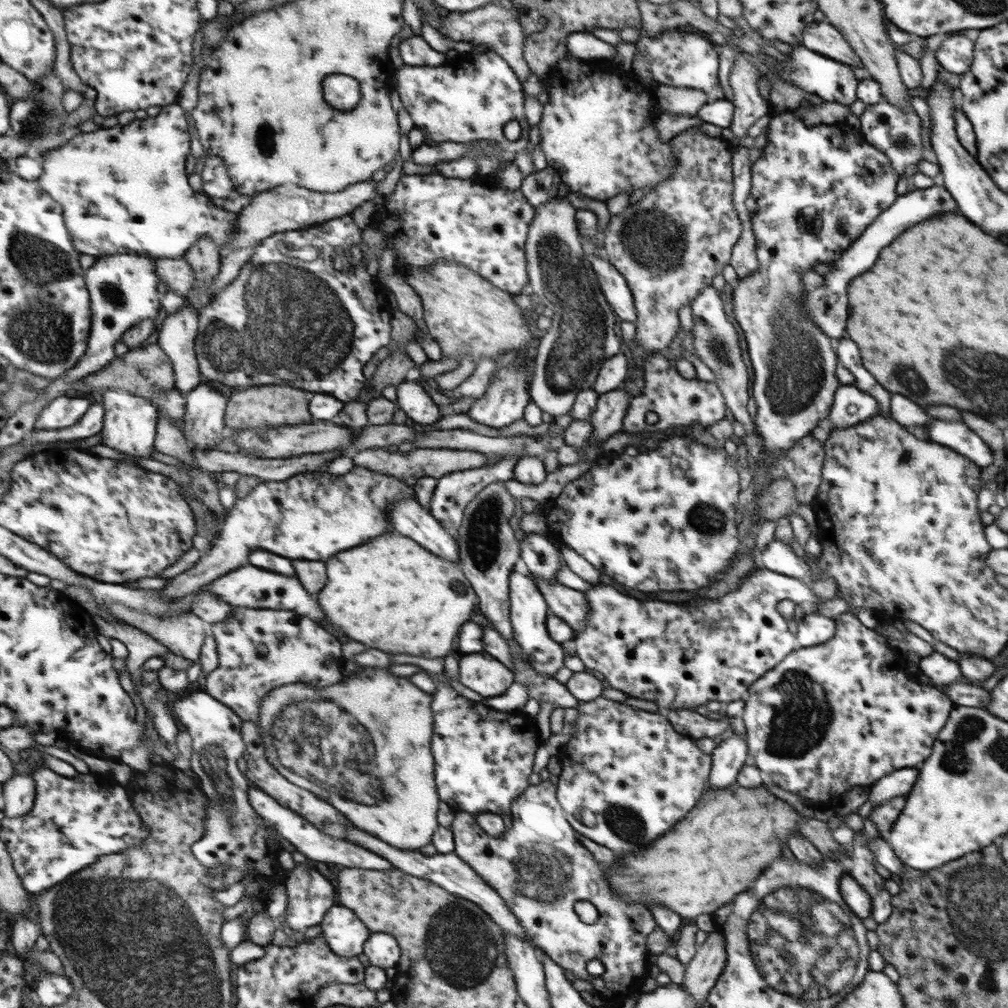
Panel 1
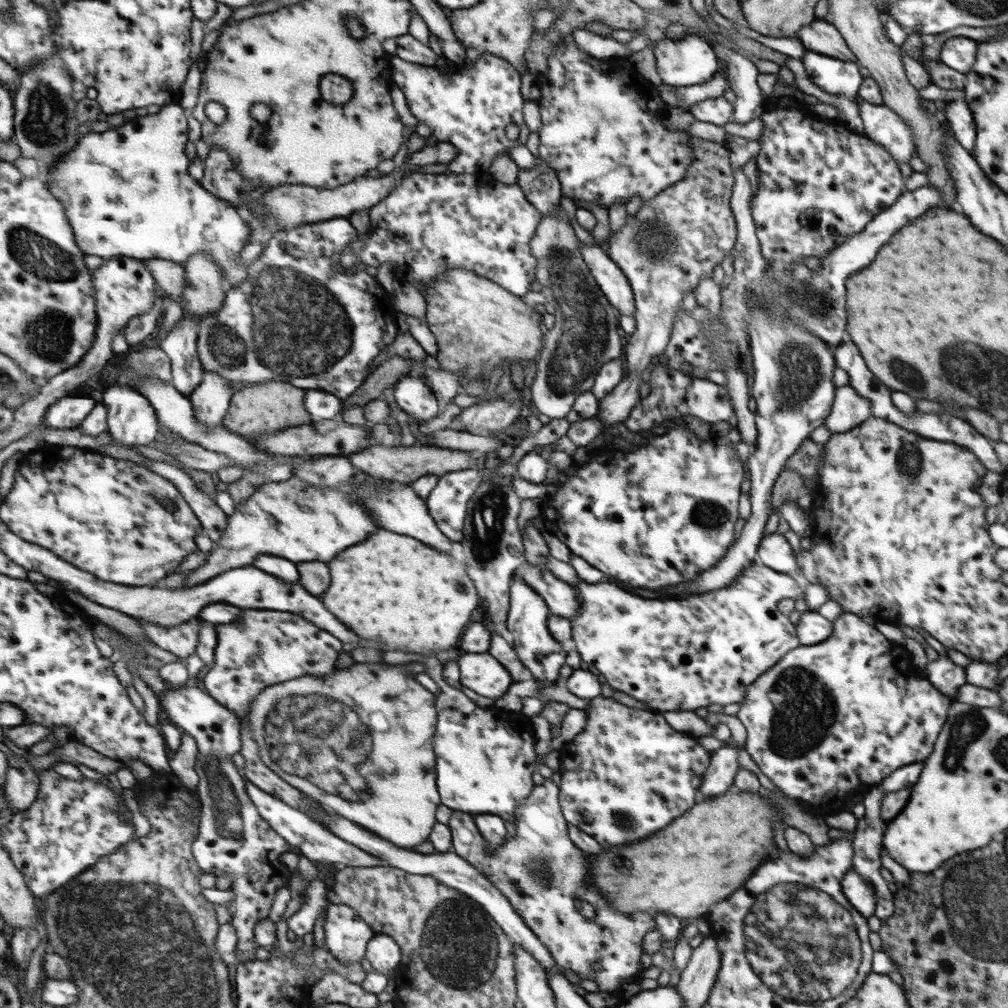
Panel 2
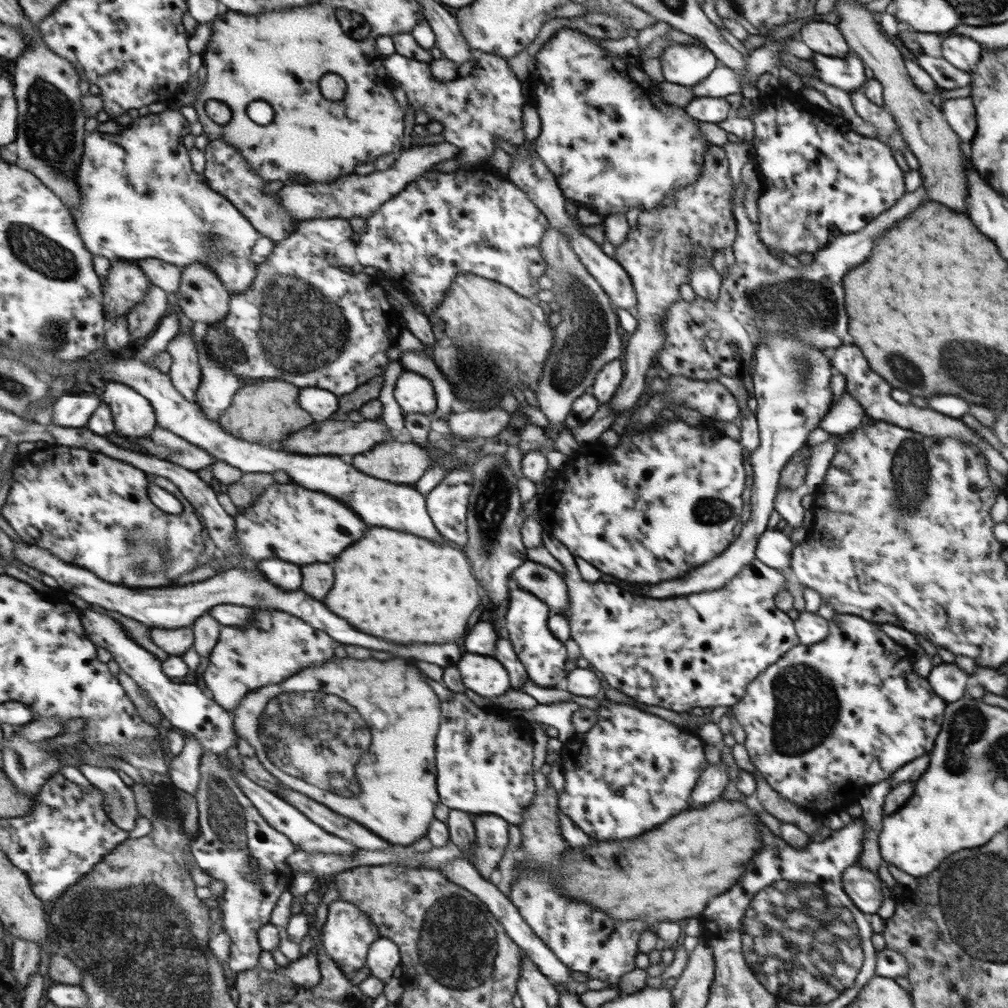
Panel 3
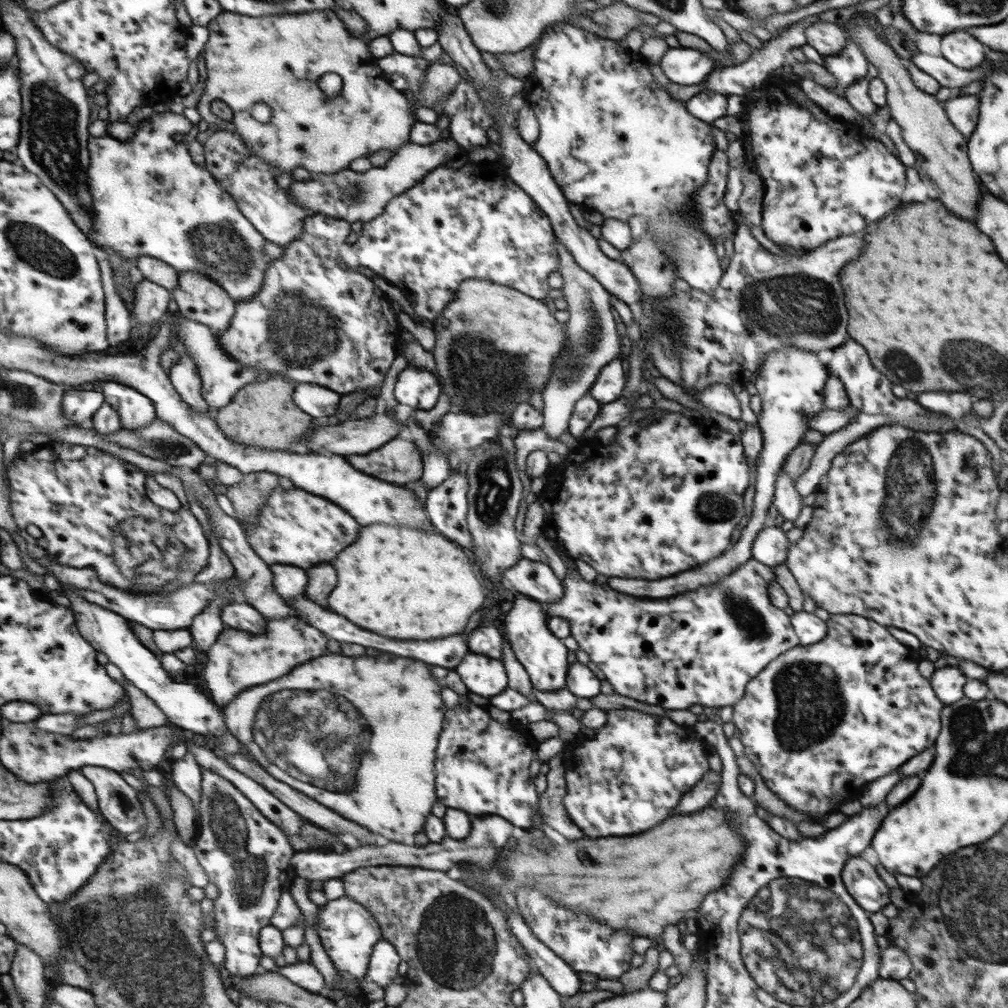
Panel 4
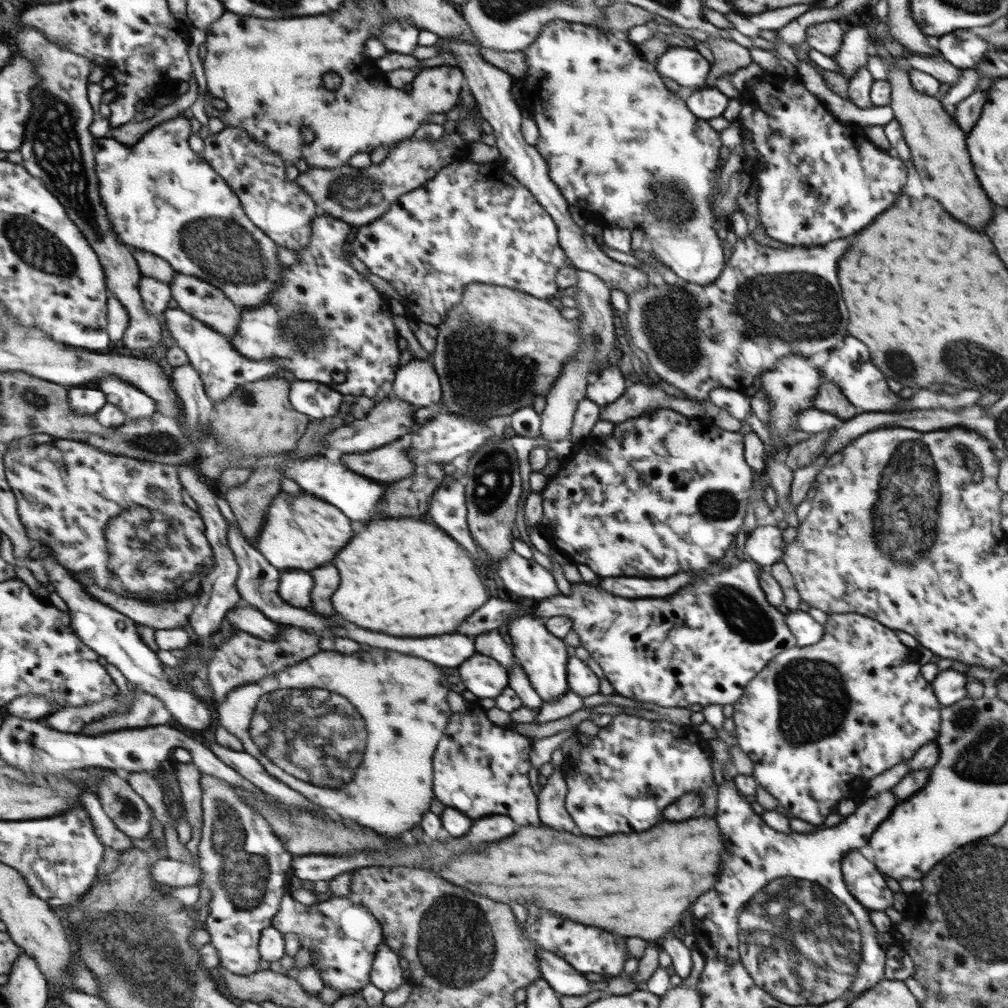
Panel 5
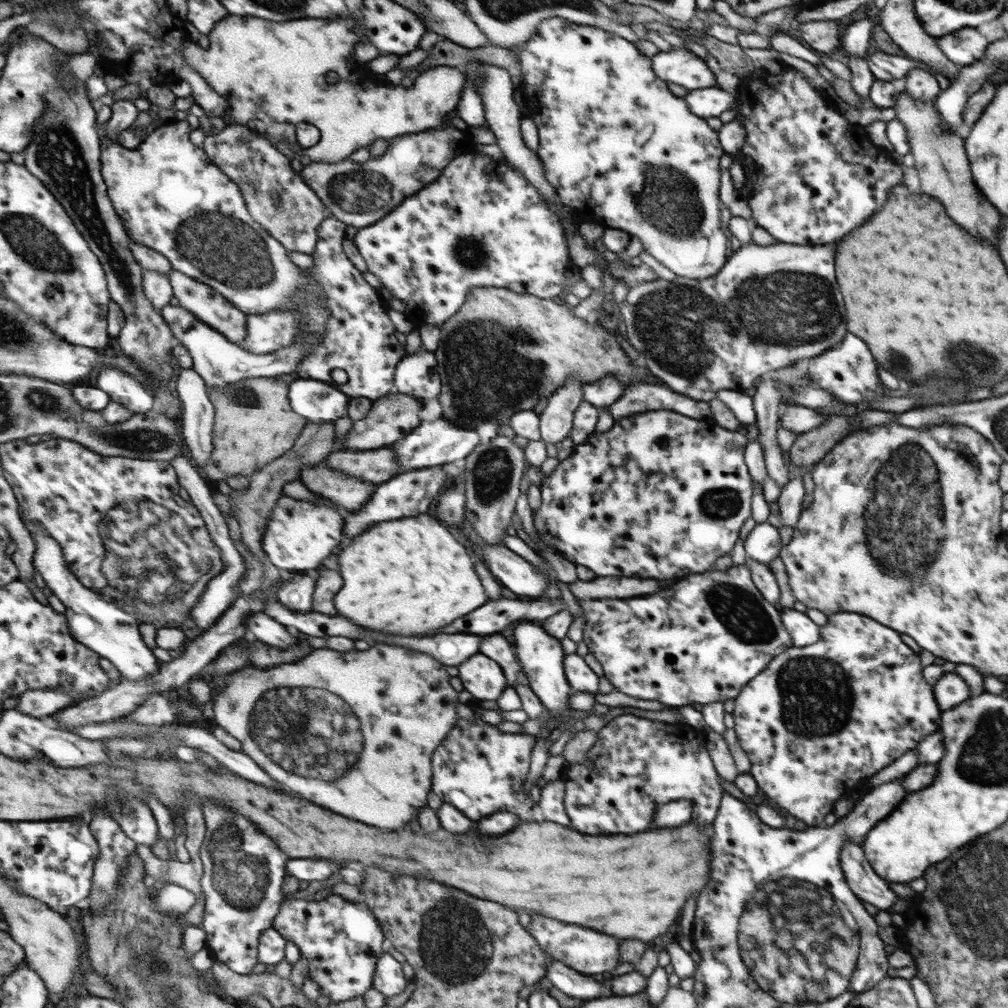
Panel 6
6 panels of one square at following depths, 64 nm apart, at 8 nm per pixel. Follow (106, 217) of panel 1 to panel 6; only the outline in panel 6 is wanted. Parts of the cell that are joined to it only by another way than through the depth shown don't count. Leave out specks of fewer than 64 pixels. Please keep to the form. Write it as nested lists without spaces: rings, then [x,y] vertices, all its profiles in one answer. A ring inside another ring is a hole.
[[[178,116],[156,127],[135,149],[124,148],[119,142],[107,140],[103,136],[101,172],[107,183],[109,196],[132,241],[154,248],[171,261],[175,270],[212,286],[223,293],[239,310],[248,315],[268,315],[277,311],[295,311],[298,314],[300,330],[293,347],[282,349],[267,357],[248,352],[241,345],[230,342],[223,333],[211,328],[180,304],[168,304],[163,308],[164,319],[168,321],[180,345],[189,348],[195,362],[194,370],[205,379],[208,388],[222,390],[246,379],[287,378],[291,372],[298,372],[301,362],[307,355],[313,354],[315,348],[325,340],[332,312],[328,310],[328,304],[324,304],[320,295],[317,295],[322,288],[316,284],[316,280],[312,280],[306,270],[293,264],[287,253],[288,248],[285,248],[260,221],[253,218],[240,185],[220,169],[203,146],[192,141],[191,135],[189,122]]]

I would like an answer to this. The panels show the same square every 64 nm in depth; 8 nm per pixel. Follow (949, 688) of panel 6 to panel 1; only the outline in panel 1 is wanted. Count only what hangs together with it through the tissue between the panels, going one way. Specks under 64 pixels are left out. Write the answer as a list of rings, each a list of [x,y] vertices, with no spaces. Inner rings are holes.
[[[933,651],[929,656],[921,657],[917,665],[922,676],[927,676],[934,682],[933,686],[941,687],[959,682],[963,675],[956,661],[947,659],[944,655]]]

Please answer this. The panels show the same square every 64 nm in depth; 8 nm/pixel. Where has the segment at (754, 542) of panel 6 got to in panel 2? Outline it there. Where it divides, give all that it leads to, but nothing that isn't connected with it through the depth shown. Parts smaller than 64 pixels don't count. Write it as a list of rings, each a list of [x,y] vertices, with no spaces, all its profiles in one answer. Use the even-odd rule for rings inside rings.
[[[770,533],[762,537],[756,550],[756,560],[767,568],[785,574],[798,572],[796,556],[783,535]]]

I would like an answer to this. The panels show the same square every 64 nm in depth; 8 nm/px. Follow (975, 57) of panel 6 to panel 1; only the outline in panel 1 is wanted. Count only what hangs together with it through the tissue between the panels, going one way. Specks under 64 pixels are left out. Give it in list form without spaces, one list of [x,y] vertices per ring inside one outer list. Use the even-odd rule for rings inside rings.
[[[949,36],[941,46],[933,52],[935,60],[941,68],[951,74],[962,75],[969,70],[975,55],[975,41],[965,36]]]

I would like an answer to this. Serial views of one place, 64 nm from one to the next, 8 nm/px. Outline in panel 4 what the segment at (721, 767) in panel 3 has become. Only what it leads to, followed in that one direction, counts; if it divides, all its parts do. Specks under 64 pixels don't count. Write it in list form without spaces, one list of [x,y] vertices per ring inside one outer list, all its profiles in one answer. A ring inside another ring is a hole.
[[[709,769],[709,772],[703,776],[703,779],[695,787],[685,792],[680,802],[676,804],[675,812],[672,812],[672,815],[685,816],[685,814],[693,814],[711,805],[720,784],[720,773]]]

